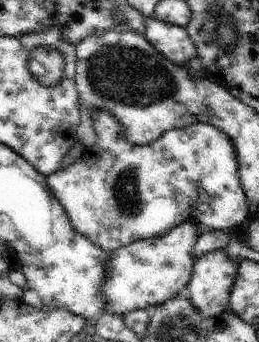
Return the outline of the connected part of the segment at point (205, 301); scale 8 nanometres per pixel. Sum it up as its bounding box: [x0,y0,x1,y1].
[185,249,238,318]

